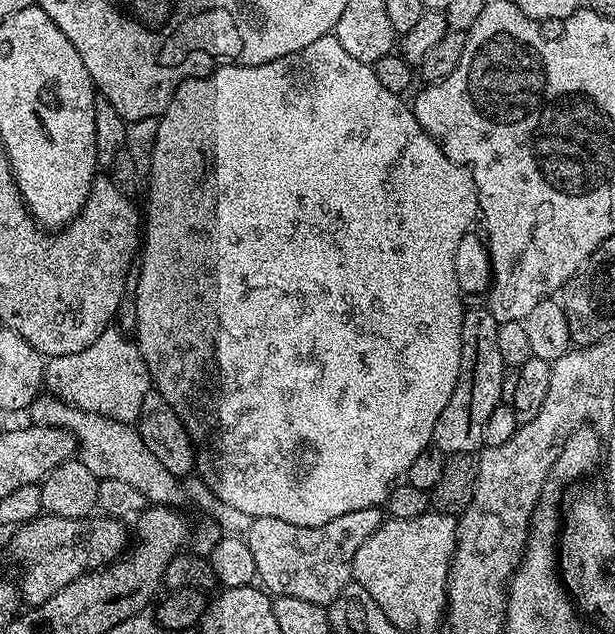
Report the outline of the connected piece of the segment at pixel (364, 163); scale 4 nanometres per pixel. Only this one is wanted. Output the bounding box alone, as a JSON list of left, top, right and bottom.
[132,35,479,527]

